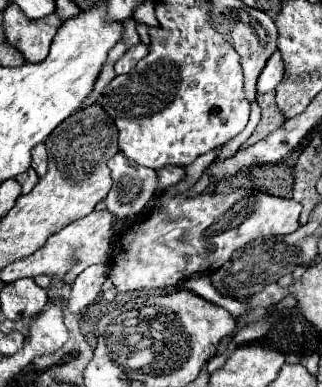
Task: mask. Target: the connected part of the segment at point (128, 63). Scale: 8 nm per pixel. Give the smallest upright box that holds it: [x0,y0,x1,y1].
[114,42,148,74]

